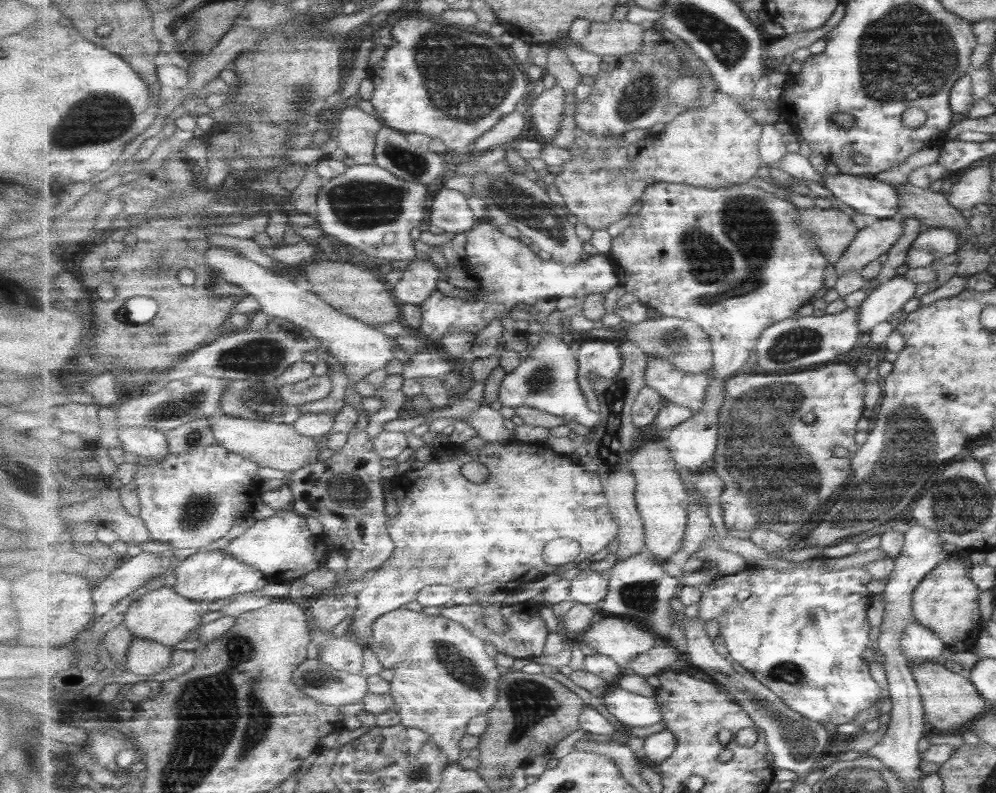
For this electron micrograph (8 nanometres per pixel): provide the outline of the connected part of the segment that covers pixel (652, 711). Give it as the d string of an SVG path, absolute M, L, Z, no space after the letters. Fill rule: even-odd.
M617 687L608 691L604 705L626 728L645 728L663 720L656 696L642 696Z

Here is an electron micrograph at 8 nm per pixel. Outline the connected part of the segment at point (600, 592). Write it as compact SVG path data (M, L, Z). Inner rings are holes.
M593 566L581 571L570 584L570 599L594 608L599 608L599 602L603 602L609 592L609 581Z

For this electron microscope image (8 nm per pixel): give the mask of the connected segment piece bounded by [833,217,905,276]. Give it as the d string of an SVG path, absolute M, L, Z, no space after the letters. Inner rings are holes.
M903 218L870 220L869 225L858 232L850 248L847 248L846 255L833 265L838 276L862 271L871 262L884 259L904 234Z

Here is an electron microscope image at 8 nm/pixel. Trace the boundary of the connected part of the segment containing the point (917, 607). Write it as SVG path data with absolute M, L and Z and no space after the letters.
M943 559L916 587L912 597L912 616L915 621L939 635L949 654L971 651L979 626L977 589L967 578L967 568L959 559Z

